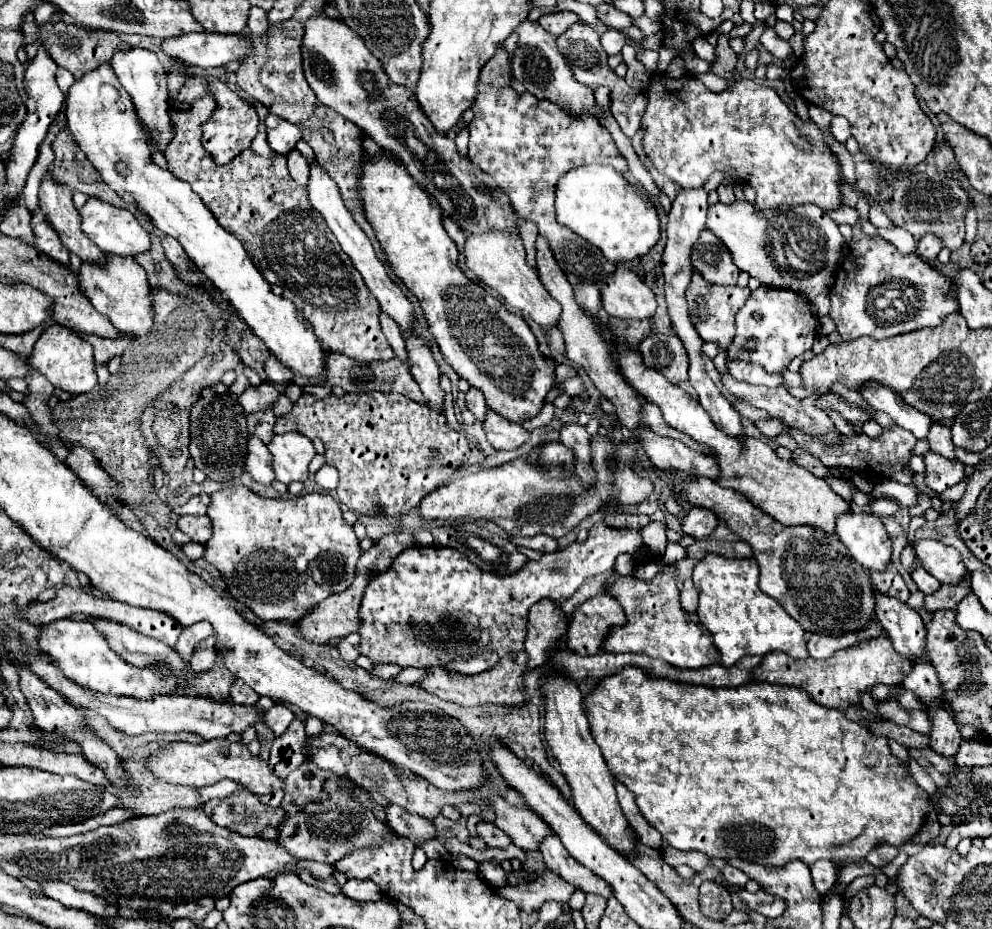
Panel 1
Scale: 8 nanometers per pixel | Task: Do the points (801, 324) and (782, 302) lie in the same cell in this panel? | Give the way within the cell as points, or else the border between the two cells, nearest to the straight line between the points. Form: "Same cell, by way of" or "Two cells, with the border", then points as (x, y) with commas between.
Same cell, by way of (794, 330)

